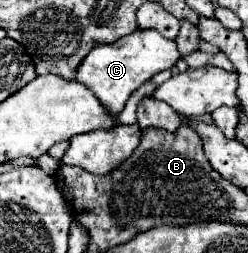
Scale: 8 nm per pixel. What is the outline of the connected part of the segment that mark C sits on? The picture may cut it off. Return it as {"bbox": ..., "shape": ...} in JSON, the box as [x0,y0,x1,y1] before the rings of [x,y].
{"bbox":[76,30,180,116],"shape":[[[136,30],[130,36],[122,36],[122,40],[94,48],[78,66],[76,80],[86,84],[112,116],[118,116],[138,86],[148,82],[154,74],[176,66],[178,60],[180,52],[176,48],[176,40],[166,40],[154,30]]]}

